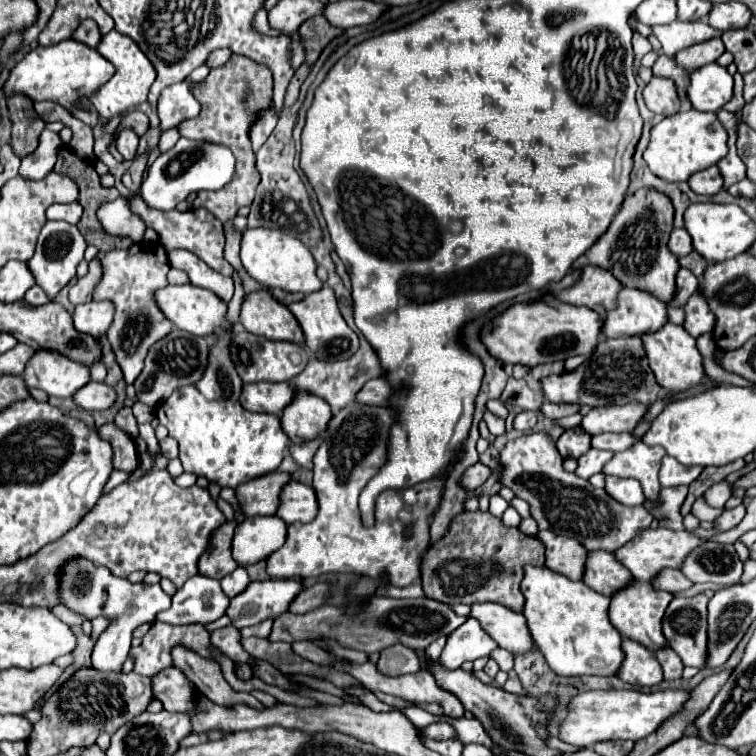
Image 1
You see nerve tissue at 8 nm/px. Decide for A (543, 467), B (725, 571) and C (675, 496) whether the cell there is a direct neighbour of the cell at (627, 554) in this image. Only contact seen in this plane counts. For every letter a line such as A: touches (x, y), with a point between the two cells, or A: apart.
A: touches (631, 539)
B: touches (689, 552)
C: touches (672, 529)

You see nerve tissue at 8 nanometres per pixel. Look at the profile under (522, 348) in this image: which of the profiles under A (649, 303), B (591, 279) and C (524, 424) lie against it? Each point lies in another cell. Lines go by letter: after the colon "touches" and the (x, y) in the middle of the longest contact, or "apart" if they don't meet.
A: touches (602, 325)
B: touches (580, 305)
C: apart

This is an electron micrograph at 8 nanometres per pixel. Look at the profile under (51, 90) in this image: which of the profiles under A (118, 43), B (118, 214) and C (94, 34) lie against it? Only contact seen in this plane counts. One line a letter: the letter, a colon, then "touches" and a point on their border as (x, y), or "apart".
A: touches (110, 77)
B: apart
C: touches (83, 44)

